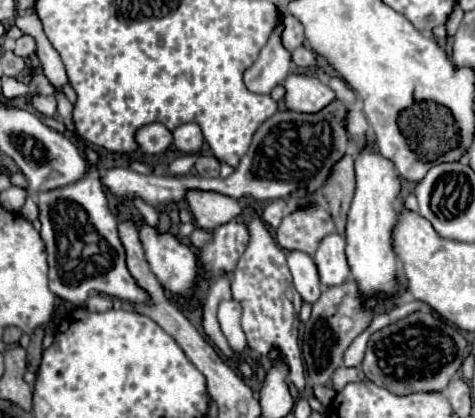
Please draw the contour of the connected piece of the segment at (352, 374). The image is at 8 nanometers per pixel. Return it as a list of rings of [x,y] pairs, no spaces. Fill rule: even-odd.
[[[339,367],[333,375],[333,387],[335,387],[335,391],[341,391],[347,383],[355,383],[355,381],[363,381],[363,379],[365,379],[365,375],[359,367],[353,367],[353,369]]]

